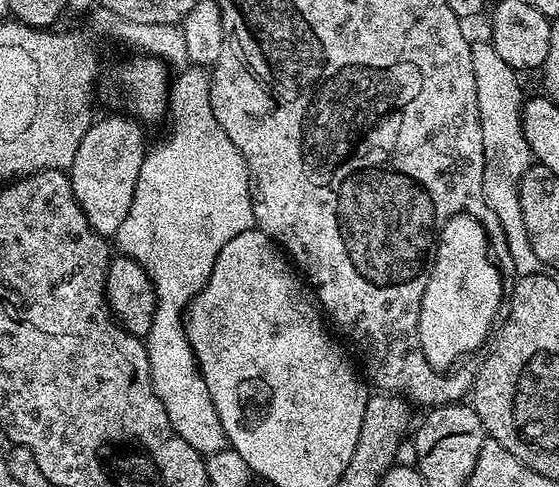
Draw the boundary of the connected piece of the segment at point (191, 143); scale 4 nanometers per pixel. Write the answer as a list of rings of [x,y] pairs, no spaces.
[[[187,66],[173,77],[168,116],[174,121],[170,124],[166,141],[159,148],[151,147],[140,166],[132,210],[128,210],[128,218],[124,218],[124,226],[120,226],[116,237],[117,251],[140,262],[154,284],[158,305],[144,343],[148,350],[152,386],[160,402],[164,402],[164,410],[168,410],[168,422],[172,422],[176,434],[180,434],[188,446],[200,453],[211,454],[225,449],[228,441],[224,426],[216,414],[216,406],[212,406],[202,371],[198,368],[198,359],[186,337],[184,317],[194,296],[200,294],[202,287],[210,281],[220,250],[224,250],[236,234],[244,234],[244,230],[255,227],[250,201],[250,175],[242,152],[232,146],[232,138],[224,134],[220,122],[216,122],[216,114],[212,114],[210,77],[205,67]]]

